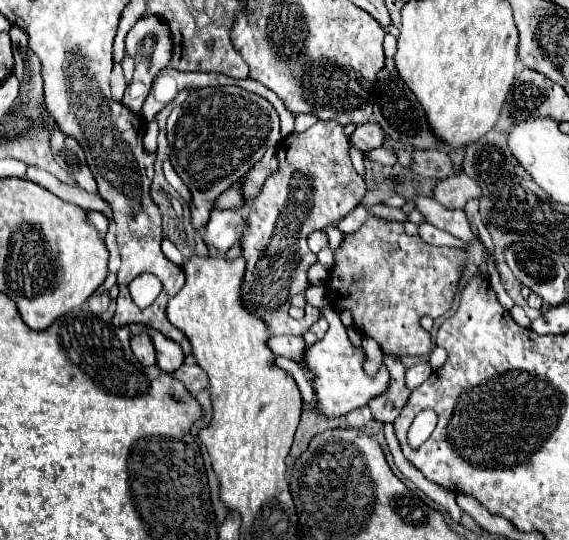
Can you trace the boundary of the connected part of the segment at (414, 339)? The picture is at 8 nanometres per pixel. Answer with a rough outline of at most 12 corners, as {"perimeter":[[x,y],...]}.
{"perimeter":[[369,215],[331,297],[395,355],[427,355],[467,253]]}

